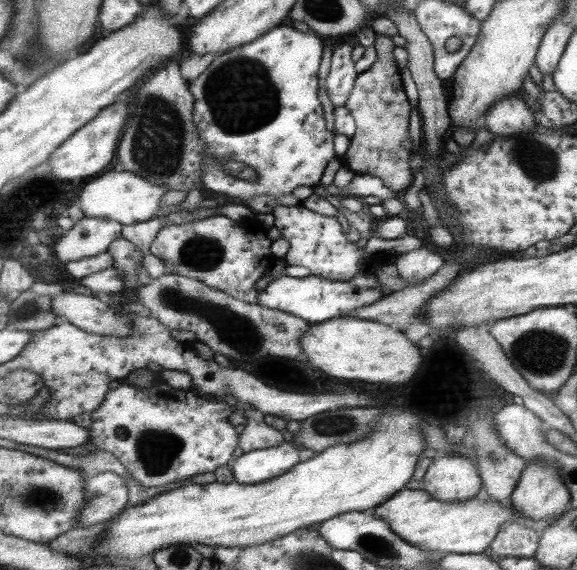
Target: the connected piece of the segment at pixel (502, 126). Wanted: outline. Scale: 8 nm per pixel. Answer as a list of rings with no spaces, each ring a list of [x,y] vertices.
[[[516,95],[499,99],[482,119],[485,129],[496,137],[535,131],[538,126],[533,111]]]

